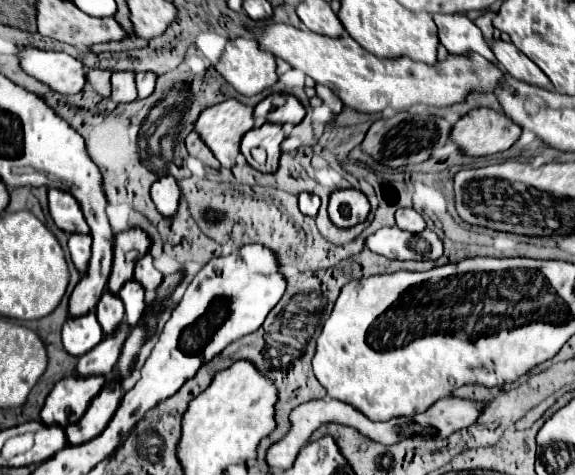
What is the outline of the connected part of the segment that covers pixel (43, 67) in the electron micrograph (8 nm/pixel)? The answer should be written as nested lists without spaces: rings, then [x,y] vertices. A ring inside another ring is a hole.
[[[21,46],[19,66],[23,72],[59,94],[77,94],[85,86],[83,64],[65,52]]]

